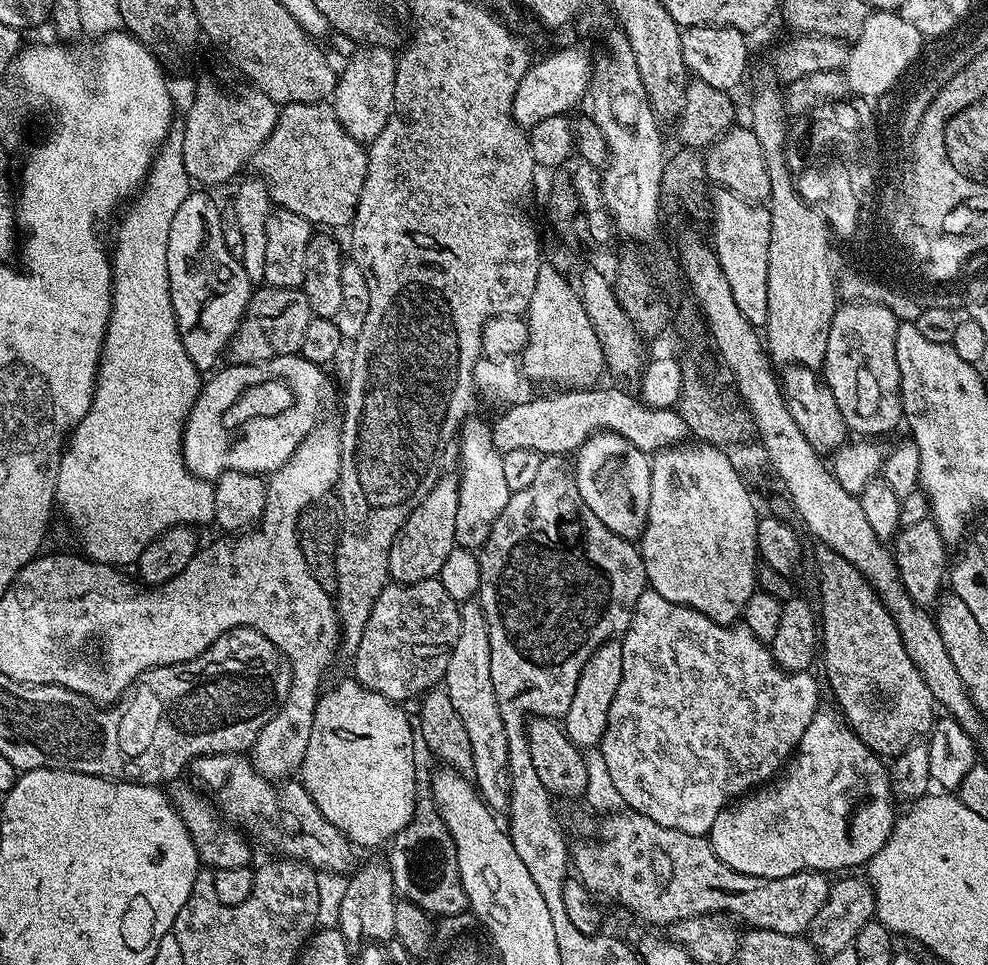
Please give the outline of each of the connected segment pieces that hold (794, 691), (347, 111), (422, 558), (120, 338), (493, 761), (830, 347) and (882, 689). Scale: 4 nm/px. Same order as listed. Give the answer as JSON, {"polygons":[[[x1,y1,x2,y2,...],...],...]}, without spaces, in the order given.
{"polygons":[[[646,590,642,598,638,598,638,606,626,633,626,647,622,662,622,682,618,686,618,694,614,694,614,702,610,702,610,718,601,738,598,750,606,758,606,770,610,770,610,779,618,789,621,801,634,812,640,812,646,818,658,822,667,828,677,828,686,834,708,836,714,826,714,818,722,809,729,807,730,802,743,797,749,790,763,785,773,779,787,765,790,757,800,744,802,734,806,734,806,726,814,718,816,709,821,707,820,688,812,677,811,671,785,672,772,662,772,650,762,643,742,622,731,626,715,624,706,614,681,604,662,598,662,594]],[[360,46,356,50,348,65,339,69,330,103,344,132,359,144,368,146,374,138,378,138,378,134,382,134,382,126,386,126,386,118,390,116,398,56,391,47]],[[441,475,430,490,430,494,426,494,426,498,422,498,422,502,414,507,413,512,406,518,400,533,390,546,389,577,395,583,413,584,439,577,446,558,450,558,450,550,457,547,454,521,458,514,459,485,459,475]],[[180,130,169,131,167,140,160,146,152,161,152,169,148,171,148,177,144,180,144,186,136,193,120,229,116,232,116,252,111,253,112,262,112,313,108,319,108,329,104,335,104,345,100,351,100,368,96,371,96,389,90,402,90,410,83,416,76,427,71,429,66,440,66,447,60,453,60,465,58,466,58,478,56,479,56,504,64,511,70,527,76,531,80,539,83,555,97,564,110,564,113,566,135,565,140,559,142,550,158,534,166,529,173,528,179,524,189,526,211,525,216,518,216,507,214,506,215,487,207,480,200,480,184,465,184,454,182,441,184,439,184,421,188,419,188,411,194,406,196,395,200,392,202,383,202,372,190,362,190,354,186,354,186,346,182,346,180,331,174,318,174,308,170,302,170,274,166,270,166,242,170,242,170,222,174,222,174,214,182,202,186,202,190,191,190,181,186,174,184,165,184,133]],[[473,598,460,604,458,642,454,642,442,687,450,694,450,702,454,702,458,718,462,718,462,726,466,726,472,754,471,773,480,796,493,812,507,813,510,802,510,770,506,754,506,726,502,722,498,698,494,694,494,682,490,678,490,634,479,599]],[[844,302,836,309,830,326,830,338,826,341,822,380,830,394,834,394,834,402,838,404,838,410,842,410,842,418,849,433,859,434,864,438,880,438,883,432,888,432,896,423,901,423,904,407,900,397,898,354,894,350,897,323,893,312,886,310,886,306,881,304]],[[825,547,819,551,816,564,820,567,818,620,822,625,822,664,824,660,828,667,828,684,836,695,835,703,848,727,871,752,881,758,901,756,906,749,931,733,938,705,926,686,923,672,910,662,910,654,906,654,906,646,902,646,894,618,876,591,868,585,868,579,853,564,846,562,842,554]]]}

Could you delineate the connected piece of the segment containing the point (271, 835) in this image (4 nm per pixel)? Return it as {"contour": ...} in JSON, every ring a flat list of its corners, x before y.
{"contour":[[244,754,200,756,192,761,190,772,196,775,195,783,205,793,210,794,215,807,229,821,235,822,241,829,246,830,253,841,280,844,281,850,284,851,281,853,285,857,299,858,320,872,348,874,357,867,357,845,347,840,330,822,326,822,318,806,314,806,303,783,292,782,296,784,287,785,289,786,287,804,276,789,279,787,273,781,267,780,252,764,251,759]]}

